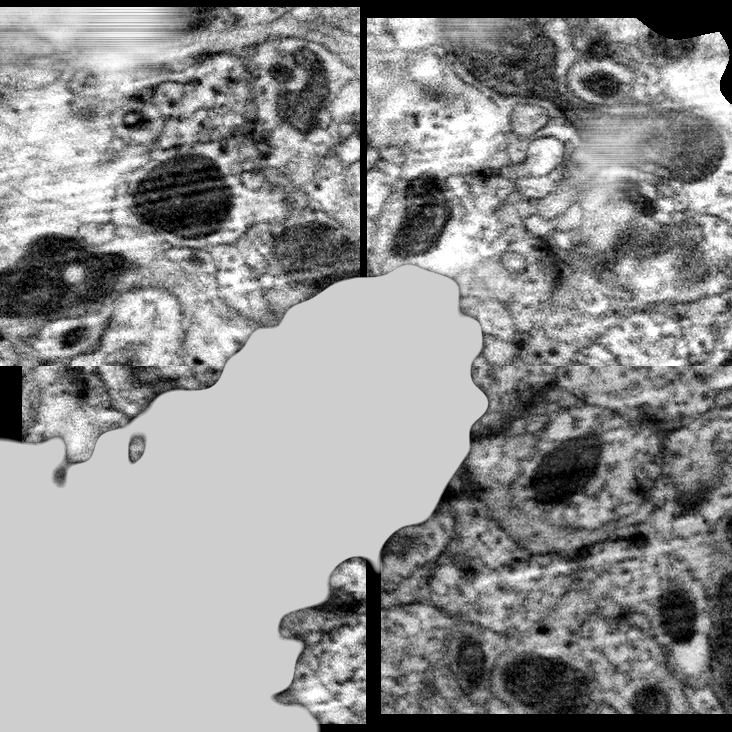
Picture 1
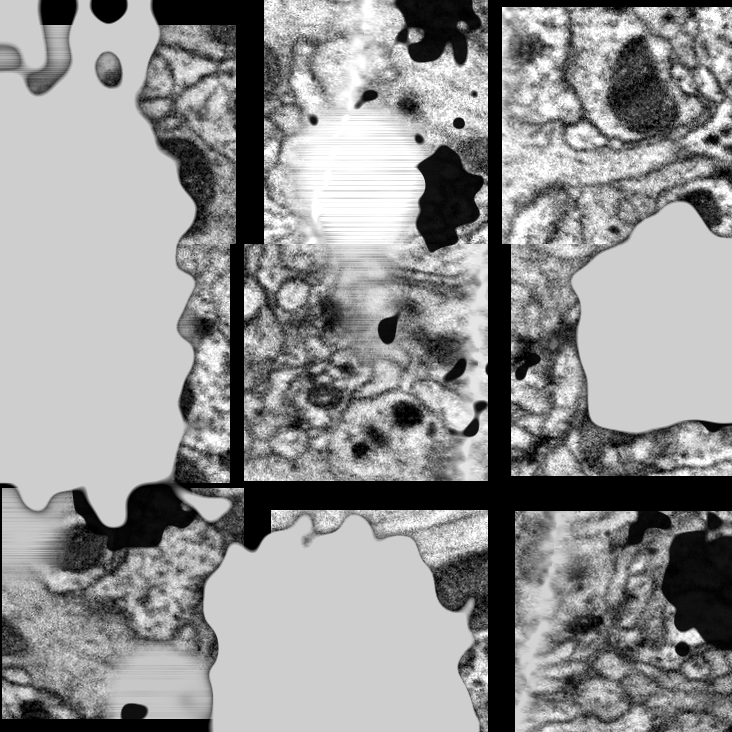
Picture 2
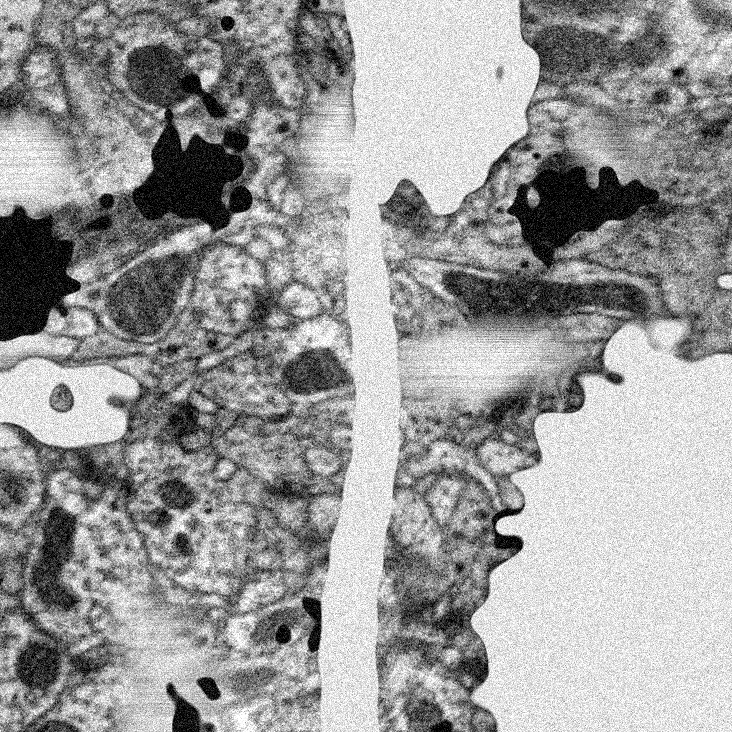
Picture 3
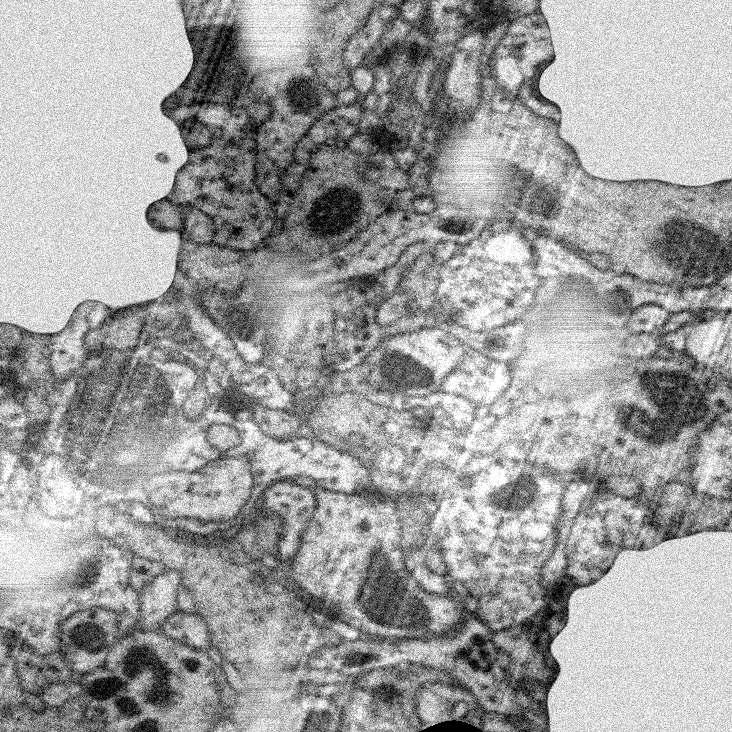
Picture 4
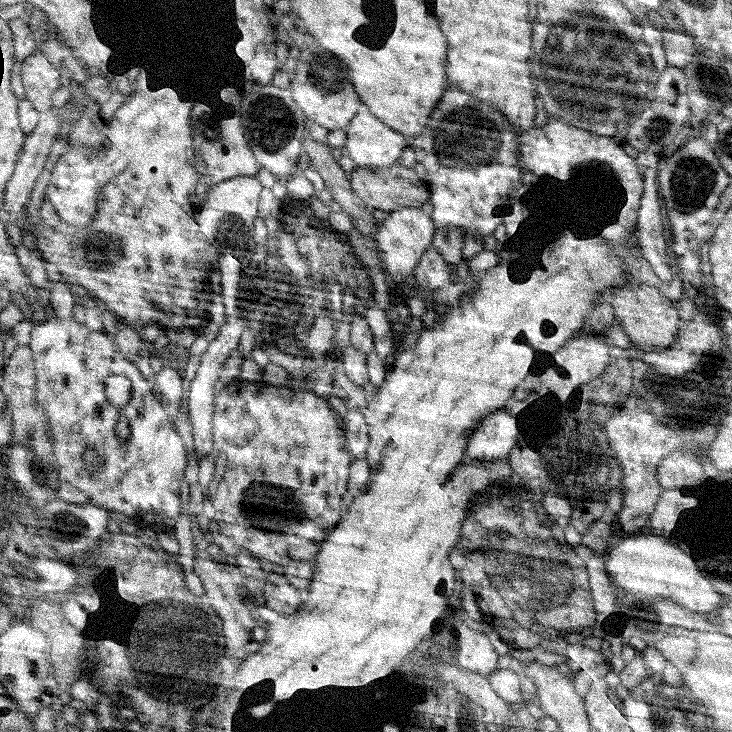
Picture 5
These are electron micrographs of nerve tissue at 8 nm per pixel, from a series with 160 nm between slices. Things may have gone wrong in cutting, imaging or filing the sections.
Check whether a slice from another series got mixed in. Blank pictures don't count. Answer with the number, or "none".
5

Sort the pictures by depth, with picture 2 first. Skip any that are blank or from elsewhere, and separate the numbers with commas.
2, 4, 3, 1

